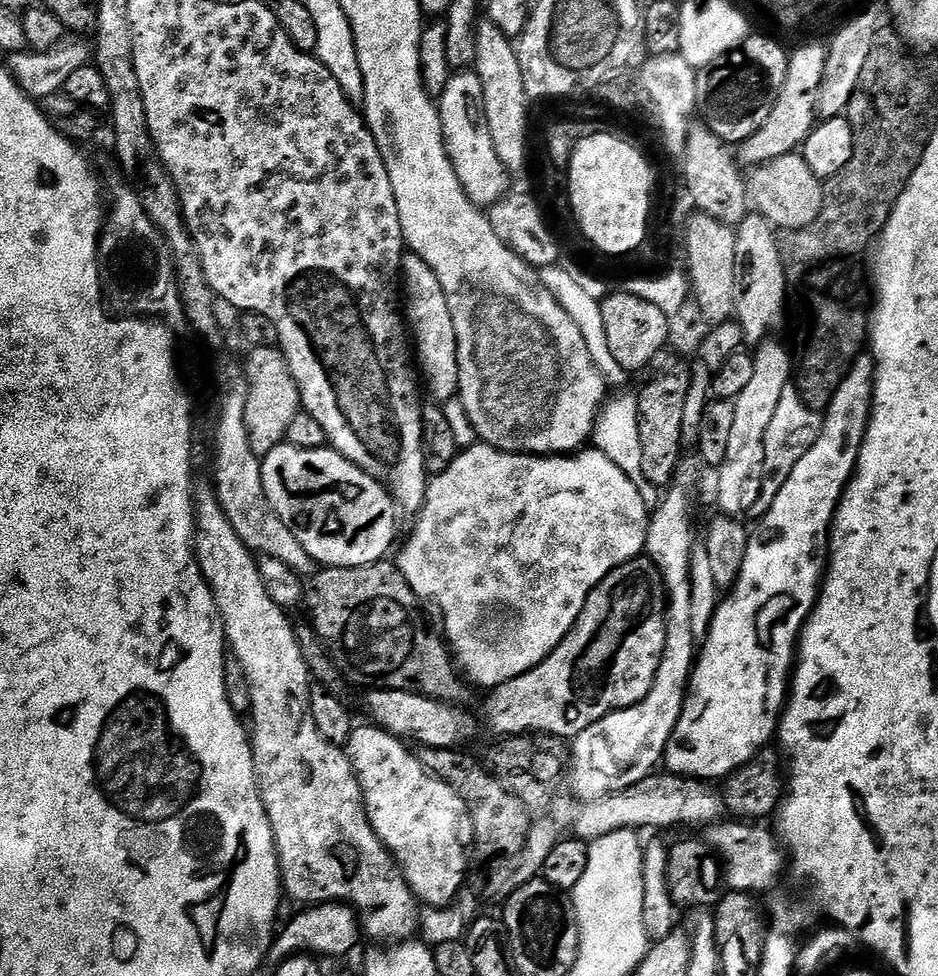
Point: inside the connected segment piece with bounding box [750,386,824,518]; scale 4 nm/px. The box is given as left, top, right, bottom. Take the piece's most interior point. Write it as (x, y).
(794, 428)

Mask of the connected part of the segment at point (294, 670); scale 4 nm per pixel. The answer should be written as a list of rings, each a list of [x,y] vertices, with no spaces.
[[[197,487],[194,492],[196,501],[196,542],[194,551],[196,561],[200,563],[200,569],[204,575],[204,581],[210,586],[210,590],[216,599],[216,605],[220,611],[220,617],[224,619],[224,634],[227,647],[231,655],[246,670],[246,682],[250,682],[250,698],[252,699],[252,710],[250,713],[250,739],[252,741],[252,757],[256,767],[256,781],[260,787],[260,797],[264,803],[266,814],[270,818],[270,826],[274,834],[276,843],[276,855],[280,857],[280,883],[283,891],[292,900],[297,900],[300,906],[315,906],[317,904],[330,904],[339,902],[350,904],[356,910],[356,915],[360,922],[363,935],[369,936],[372,942],[403,942],[413,939],[417,935],[420,926],[421,909],[412,887],[406,882],[400,865],[396,863],[391,852],[384,843],[378,838],[378,834],[372,828],[372,823],[368,821],[368,811],[364,809],[364,795],[360,789],[360,783],[356,777],[356,772],[352,769],[351,762],[348,761],[348,753],[343,747],[332,745],[322,734],[318,734],[318,726],[314,726],[314,714],[312,713],[312,690],[314,687],[314,677],[308,671],[308,664],[304,660],[302,650],[296,641],[296,630],[293,621],[288,621],[289,613],[266,594],[266,586],[262,586],[260,577],[260,565],[254,553],[245,546],[238,536],[234,526],[230,524],[230,518],[226,516],[226,510],[220,505],[220,500],[216,497],[215,487]]]

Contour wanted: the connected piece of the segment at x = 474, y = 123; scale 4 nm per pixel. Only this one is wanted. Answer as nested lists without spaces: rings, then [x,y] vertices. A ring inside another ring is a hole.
[[[460,70],[450,78],[450,86],[438,97],[440,121],[444,131],[444,145],[452,159],[454,170],[458,174],[458,182],[462,182],[462,190],[478,206],[491,206],[509,191],[510,173],[498,158],[498,150],[494,150],[494,142],[490,138],[490,126],[484,113],[484,91],[482,82],[475,71]]]

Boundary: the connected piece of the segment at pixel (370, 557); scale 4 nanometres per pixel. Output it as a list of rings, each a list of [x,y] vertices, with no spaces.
[[[285,442],[261,459],[261,468],[267,500],[317,565],[329,568],[361,568],[389,555],[388,551],[396,540],[396,516],[398,517],[392,494],[341,452],[331,446],[318,450],[302,450]]]

